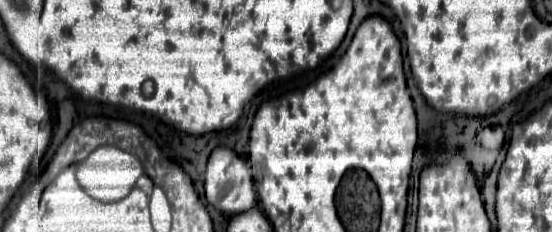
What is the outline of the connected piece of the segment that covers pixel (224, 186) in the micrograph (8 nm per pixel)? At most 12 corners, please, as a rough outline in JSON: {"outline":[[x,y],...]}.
{"outline":[[214,148],[206,200],[226,216],[256,206],[250,166],[230,148]]}

